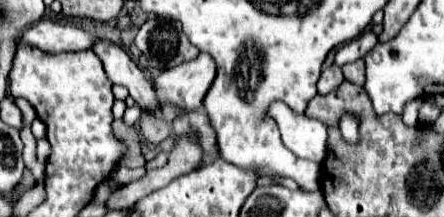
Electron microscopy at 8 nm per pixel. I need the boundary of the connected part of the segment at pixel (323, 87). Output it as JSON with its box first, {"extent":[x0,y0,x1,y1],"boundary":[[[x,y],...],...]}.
{"extent":[317,65,345,95],"boundary":[[[333,65],[333,67],[329,67],[329,69],[325,69],[325,71],[321,73],[321,79],[319,79],[319,83],[317,83],[317,89],[319,89],[321,95],[327,95],[327,93],[335,91],[343,81],[345,81],[345,77],[343,77],[343,73],[341,73],[341,67]]]}

